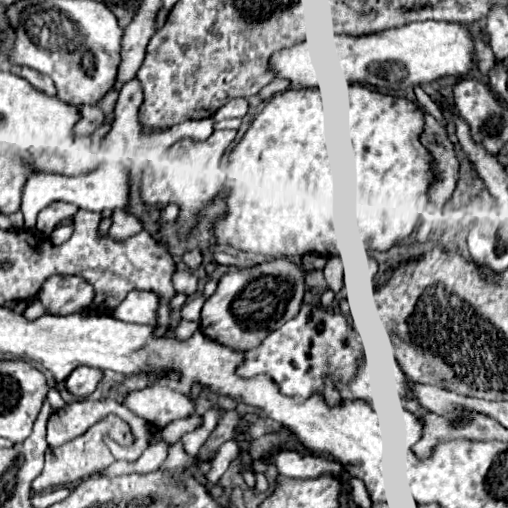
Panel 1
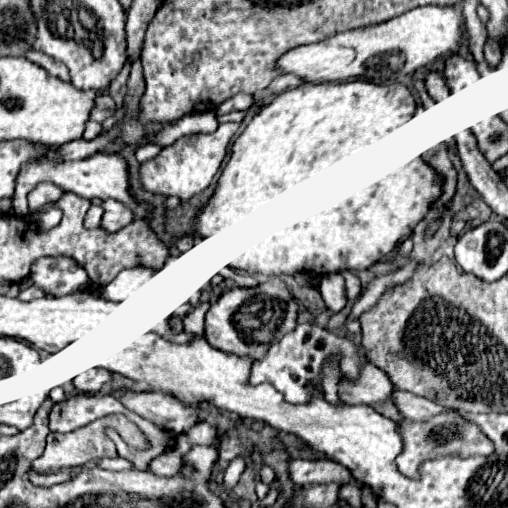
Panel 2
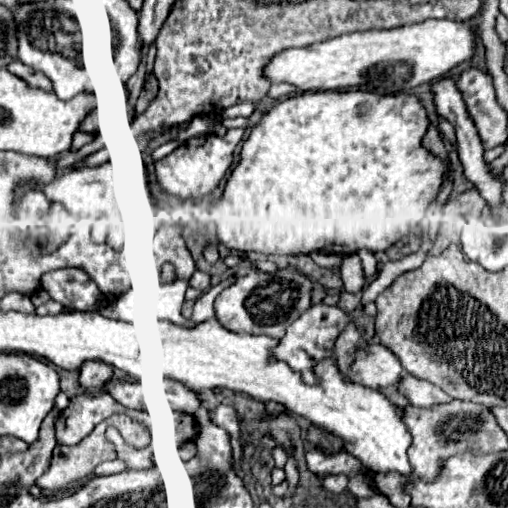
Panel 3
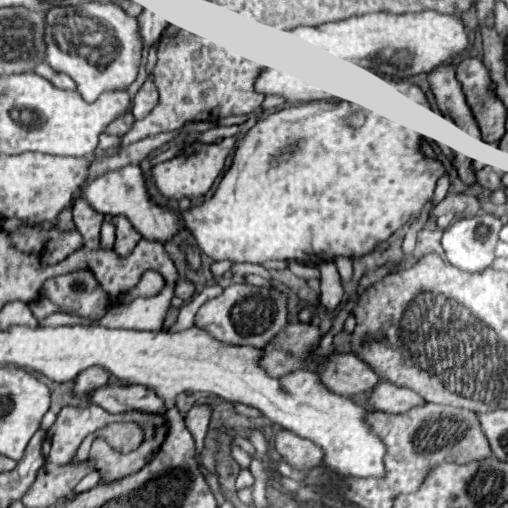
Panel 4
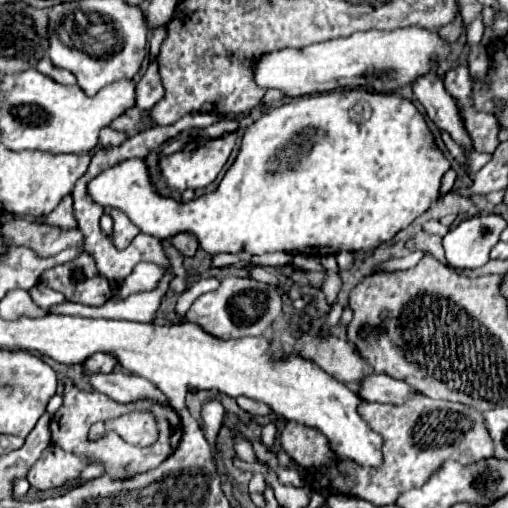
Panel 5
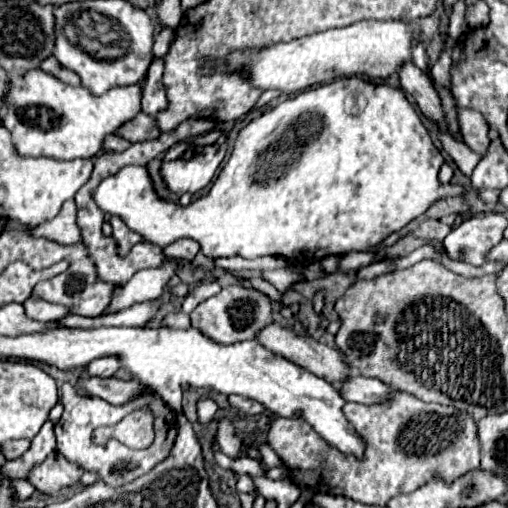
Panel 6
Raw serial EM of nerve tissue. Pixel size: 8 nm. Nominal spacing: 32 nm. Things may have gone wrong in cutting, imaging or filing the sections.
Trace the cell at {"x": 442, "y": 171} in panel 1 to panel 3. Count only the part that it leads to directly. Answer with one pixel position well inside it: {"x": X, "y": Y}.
{"x": 433, "y": 140}

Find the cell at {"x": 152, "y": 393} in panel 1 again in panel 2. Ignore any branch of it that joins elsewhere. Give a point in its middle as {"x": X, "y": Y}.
{"x": 159, "y": 407}

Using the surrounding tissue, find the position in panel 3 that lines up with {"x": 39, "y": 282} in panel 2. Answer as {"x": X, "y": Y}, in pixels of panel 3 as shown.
{"x": 52, "y": 296}

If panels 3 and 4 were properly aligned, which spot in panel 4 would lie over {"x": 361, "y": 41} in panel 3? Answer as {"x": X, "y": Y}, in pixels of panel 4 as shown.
{"x": 369, "y": 25}

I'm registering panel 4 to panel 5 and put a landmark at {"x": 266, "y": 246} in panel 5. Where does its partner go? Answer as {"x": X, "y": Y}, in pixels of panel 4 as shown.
{"x": 264, "y": 252}

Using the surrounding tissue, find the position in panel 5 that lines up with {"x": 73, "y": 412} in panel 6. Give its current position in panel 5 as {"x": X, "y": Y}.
{"x": 71, "y": 406}

